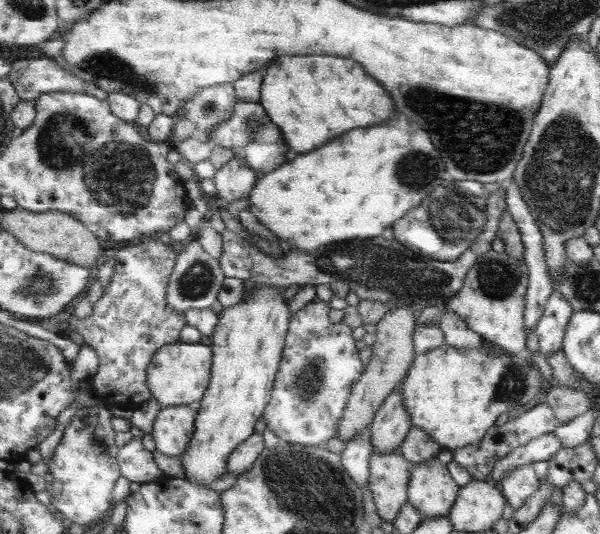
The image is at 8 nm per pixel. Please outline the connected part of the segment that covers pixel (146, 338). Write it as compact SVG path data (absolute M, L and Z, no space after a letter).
M149 238L114 252L112 255L115 258L115 274L103 291L102 296L94 304L93 313L84 319L71 317L69 320L70 330L78 332L84 340L83 344L94 348L99 355L99 370L90 379L92 384L91 396L95 400L101 400L104 406L108 408L118 406L123 410L137 410L142 402L154 398L147 382L148 370L154 354L162 346L179 343L183 327L188 325L186 313L179 313L167 305L169 279L178 259L178 254L173 250L173 245L167 246L159 240Z

